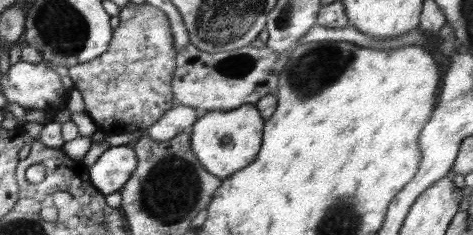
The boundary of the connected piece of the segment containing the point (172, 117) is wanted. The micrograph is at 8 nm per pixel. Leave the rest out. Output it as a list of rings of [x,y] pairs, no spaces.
[[[176,104],[171,111],[161,116],[157,123],[142,130],[143,136],[147,136],[158,143],[167,141],[187,128],[191,128],[201,114],[202,112],[195,108]]]

